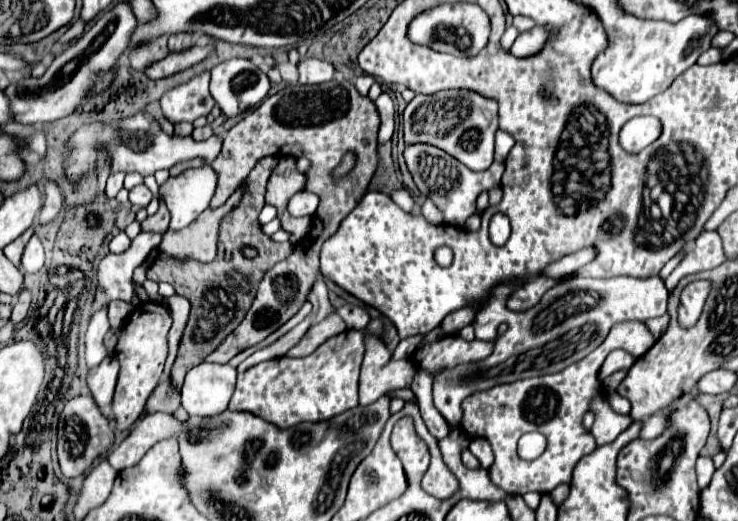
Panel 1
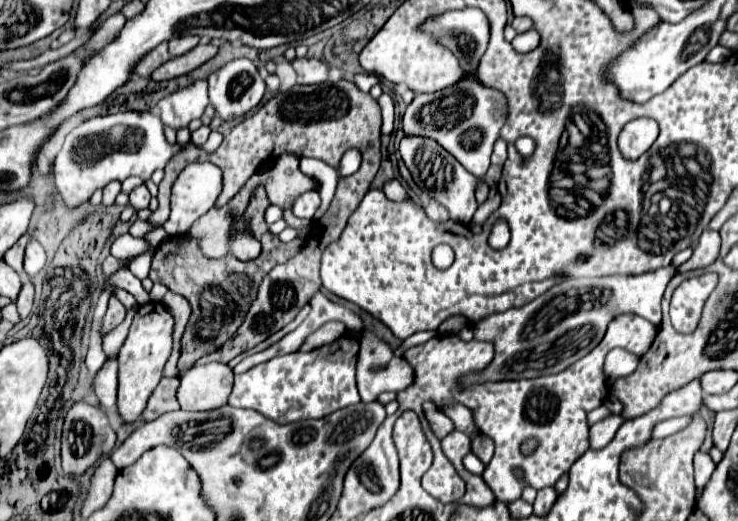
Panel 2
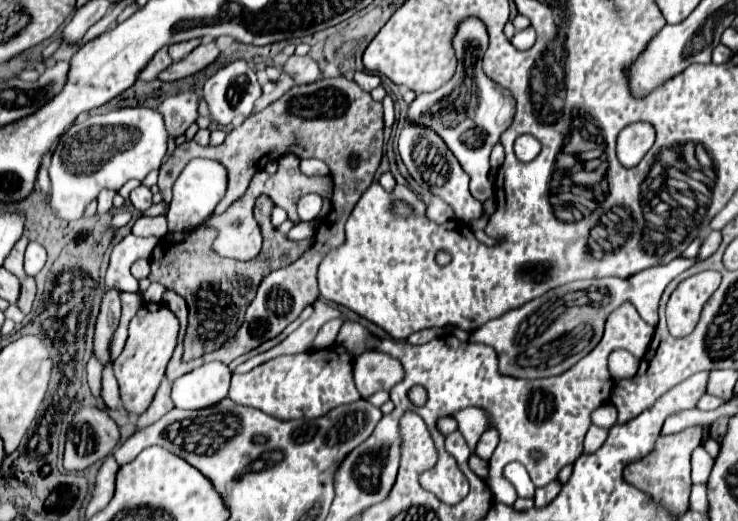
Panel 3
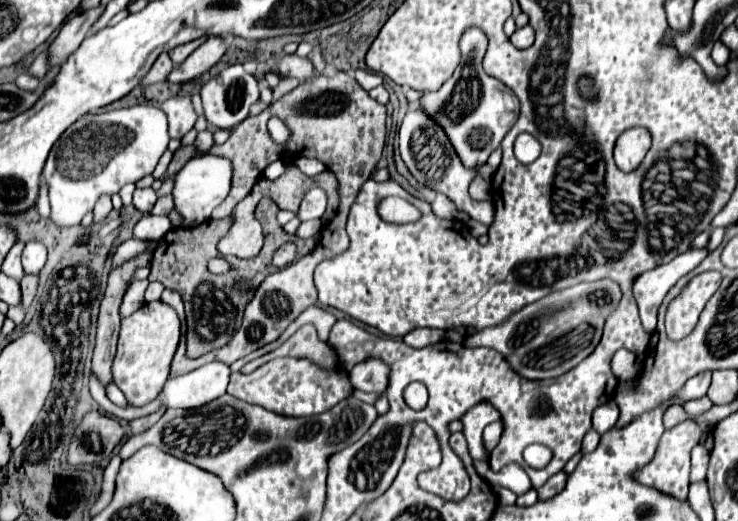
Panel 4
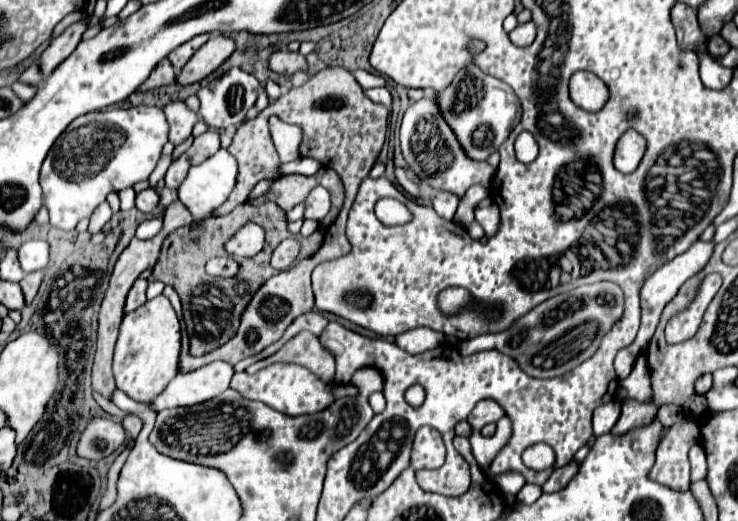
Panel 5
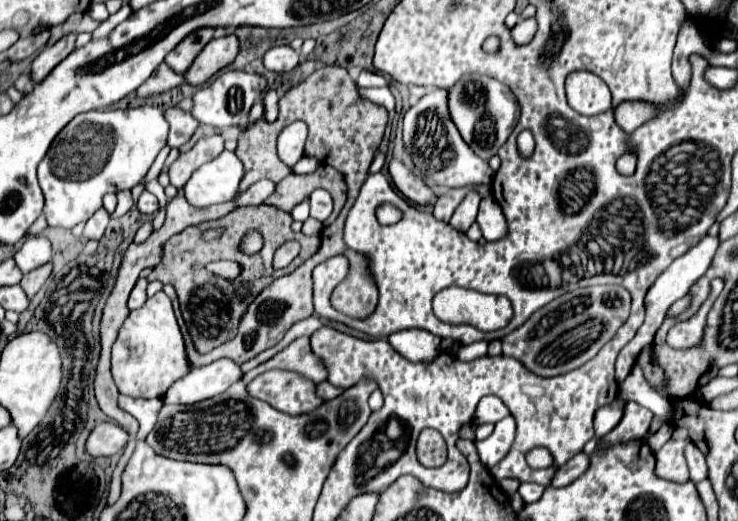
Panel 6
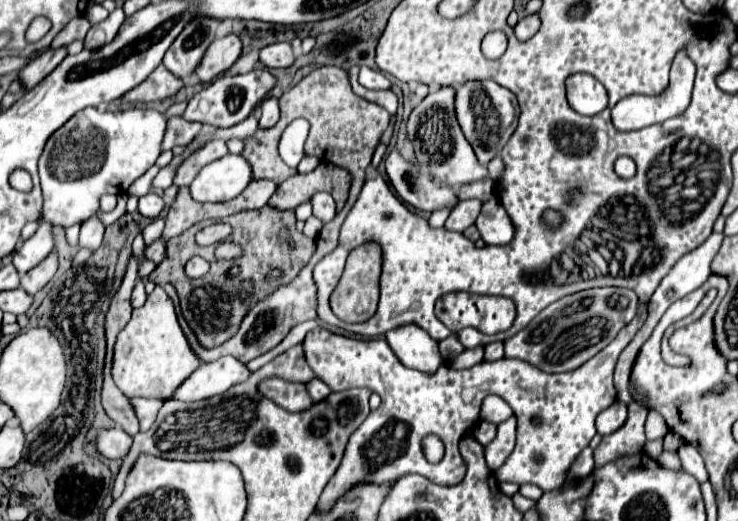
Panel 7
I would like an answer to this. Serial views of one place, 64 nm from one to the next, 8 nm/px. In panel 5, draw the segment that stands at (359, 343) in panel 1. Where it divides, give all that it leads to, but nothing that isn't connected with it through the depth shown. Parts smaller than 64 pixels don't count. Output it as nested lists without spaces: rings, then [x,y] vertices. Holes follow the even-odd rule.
[[[270,364],[268,368],[256,372],[252,376],[246,372],[234,374],[230,386],[236,388],[240,394],[244,394],[248,400],[260,400],[260,402],[268,404],[270,408],[280,410],[290,416],[320,412],[334,400],[334,396],[330,394],[332,384],[324,384],[316,376],[312,376],[312,372],[308,372],[306,368],[292,366],[292,364]]]

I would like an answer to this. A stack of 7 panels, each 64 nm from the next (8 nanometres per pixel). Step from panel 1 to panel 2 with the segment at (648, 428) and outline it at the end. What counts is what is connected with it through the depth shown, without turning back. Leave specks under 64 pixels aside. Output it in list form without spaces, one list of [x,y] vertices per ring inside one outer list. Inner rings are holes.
[[[692,416],[670,418],[669,420],[658,423],[656,428],[654,428],[654,432],[652,432],[652,436],[654,436],[654,438],[666,438],[666,436],[670,436],[670,434],[674,434],[674,432],[684,430],[690,422],[692,422]]]

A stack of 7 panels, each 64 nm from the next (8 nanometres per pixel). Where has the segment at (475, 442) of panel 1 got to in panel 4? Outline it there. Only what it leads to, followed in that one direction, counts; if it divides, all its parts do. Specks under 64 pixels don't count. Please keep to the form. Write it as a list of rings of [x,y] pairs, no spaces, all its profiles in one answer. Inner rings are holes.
[[[492,422],[484,428],[484,442],[486,446],[496,446],[498,440],[500,440],[500,434],[502,434],[502,422]]]

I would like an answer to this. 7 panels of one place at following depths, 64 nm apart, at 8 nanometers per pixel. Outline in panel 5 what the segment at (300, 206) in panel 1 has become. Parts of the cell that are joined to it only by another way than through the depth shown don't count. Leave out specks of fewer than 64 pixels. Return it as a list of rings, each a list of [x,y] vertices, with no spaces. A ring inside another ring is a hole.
[[[316,186],[306,198],[304,218],[312,218],[320,222],[328,212],[330,212],[330,196],[322,186]]]

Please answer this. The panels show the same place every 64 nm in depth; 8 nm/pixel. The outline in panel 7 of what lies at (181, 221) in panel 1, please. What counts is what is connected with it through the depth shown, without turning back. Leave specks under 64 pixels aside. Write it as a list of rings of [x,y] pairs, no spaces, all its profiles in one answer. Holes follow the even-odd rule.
[[[226,154],[200,170],[190,184],[190,192],[198,202],[226,202],[242,194],[252,180],[250,162],[244,156]]]

